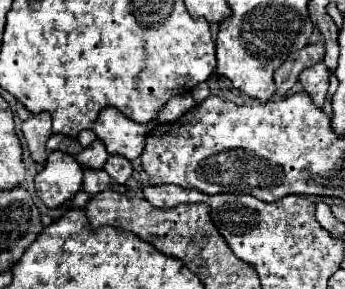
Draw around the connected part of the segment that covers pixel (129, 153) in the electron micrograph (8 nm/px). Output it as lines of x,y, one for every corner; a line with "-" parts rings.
107,107
99,113
93,131
111,155
123,155
133,161
145,147
145,135
151,131
151,123
137,123
121,111

